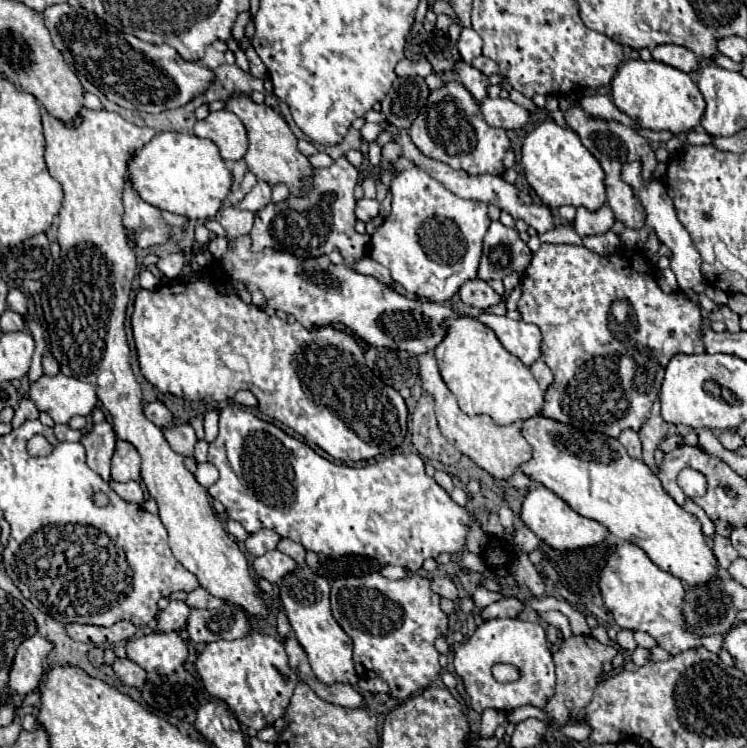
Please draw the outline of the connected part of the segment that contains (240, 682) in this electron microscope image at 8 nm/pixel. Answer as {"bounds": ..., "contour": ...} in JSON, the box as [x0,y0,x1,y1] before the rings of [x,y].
{"bounds":[196,632,298,730],"contour":[[[252,632],[244,638],[226,642],[210,642],[196,660],[196,670],[210,696],[228,704],[238,722],[248,728],[262,730],[284,716],[292,692],[298,684],[296,672],[288,666],[284,644],[272,636]]]}

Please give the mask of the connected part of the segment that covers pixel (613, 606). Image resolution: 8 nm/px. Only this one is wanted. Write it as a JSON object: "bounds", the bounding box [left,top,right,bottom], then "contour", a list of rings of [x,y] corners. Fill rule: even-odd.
{"bounds":[600,542,724,654],"contour":[[[620,542],[616,544],[614,552],[610,554],[604,570],[600,572],[600,594],[604,598],[604,606],[612,614],[614,622],[620,628],[628,630],[640,630],[650,634],[658,646],[662,646],[670,654],[680,654],[688,648],[706,648],[714,654],[720,654],[724,636],[722,634],[694,634],[686,628],[686,618],[684,618],[684,586],[682,582],[672,576],[670,572],[660,570],[648,554],[632,544],[632,542]]]}

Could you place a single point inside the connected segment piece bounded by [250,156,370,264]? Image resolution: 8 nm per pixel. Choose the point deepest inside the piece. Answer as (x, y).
(321, 221)

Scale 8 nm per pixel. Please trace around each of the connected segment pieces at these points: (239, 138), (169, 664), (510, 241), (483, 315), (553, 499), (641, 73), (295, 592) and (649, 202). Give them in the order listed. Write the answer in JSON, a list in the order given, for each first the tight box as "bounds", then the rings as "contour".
[{"bounds":[194,110,248,160],"contour":[[[226,110],[210,112],[208,118],[198,120],[194,124],[194,134],[212,140],[224,160],[240,160],[248,148],[244,124],[236,114]]]},{"bounds":[126,632,188,674],"contour":[[[176,632],[148,634],[126,644],[128,658],[142,666],[146,672],[174,674],[188,658],[188,646]]]},{"bounds":[478,222,532,280],"contour":[[[492,222],[484,236],[484,252],[478,268],[478,278],[502,280],[510,272],[524,274],[528,262],[532,260],[532,252],[528,244],[524,244],[518,236],[516,228],[506,228],[500,222]]]},{"bounds":[478,312,542,366],"contour":[[[480,312],[478,320],[484,326],[492,328],[500,344],[510,354],[520,358],[526,366],[530,366],[540,358],[542,336],[536,324],[528,324],[524,320],[510,320],[508,316],[496,316],[490,312]]]},{"bounds":[520,484,608,550],"contour":[[[540,484],[536,488],[532,488],[528,492],[528,496],[524,498],[520,518],[542,542],[546,542],[554,550],[576,550],[576,548],[584,548],[584,546],[594,546],[594,544],[600,544],[608,534],[608,530],[600,522],[580,516],[560,496],[556,496],[552,490],[544,488]]]},{"bounds":[612,60,704,136],"contour":[[[654,60],[624,62],[612,80],[612,100],[628,118],[636,120],[640,126],[654,132],[666,130],[674,136],[690,132],[704,116],[704,98],[692,78],[682,70]]]},{"bounds":[280,568,358,684],"contour":[[[296,568],[288,576],[284,576],[280,586],[280,598],[284,604],[284,612],[290,620],[292,632],[296,634],[298,642],[308,654],[310,668],[324,684],[356,684],[358,676],[352,664],[352,640],[348,634],[338,626],[330,612],[330,584],[328,580],[316,576],[308,568]]]},{"bounds":[619,162,706,292],"contour":[[[626,162],[622,166],[622,180],[632,186],[634,190],[634,196],[638,198],[638,202],[644,206],[646,210],[646,224],[640,230],[624,229],[624,232],[619,236],[621,241],[621,247],[624,249],[640,249],[645,244],[648,234],[654,232],[658,236],[658,240],[670,248],[672,256],[670,256],[670,268],[672,272],[676,274],[676,280],[678,280],[678,286],[682,290],[690,288],[694,292],[704,292],[706,290],[706,282],[700,274],[700,254],[694,250],[692,246],[692,240],[690,240],[690,234],[686,232],[686,228],[680,224],[676,212],[674,212],[674,206],[672,206],[672,200],[670,196],[666,194],[666,188],[662,182],[658,182],[656,178],[650,178],[646,180],[642,176],[642,162]]]}]

